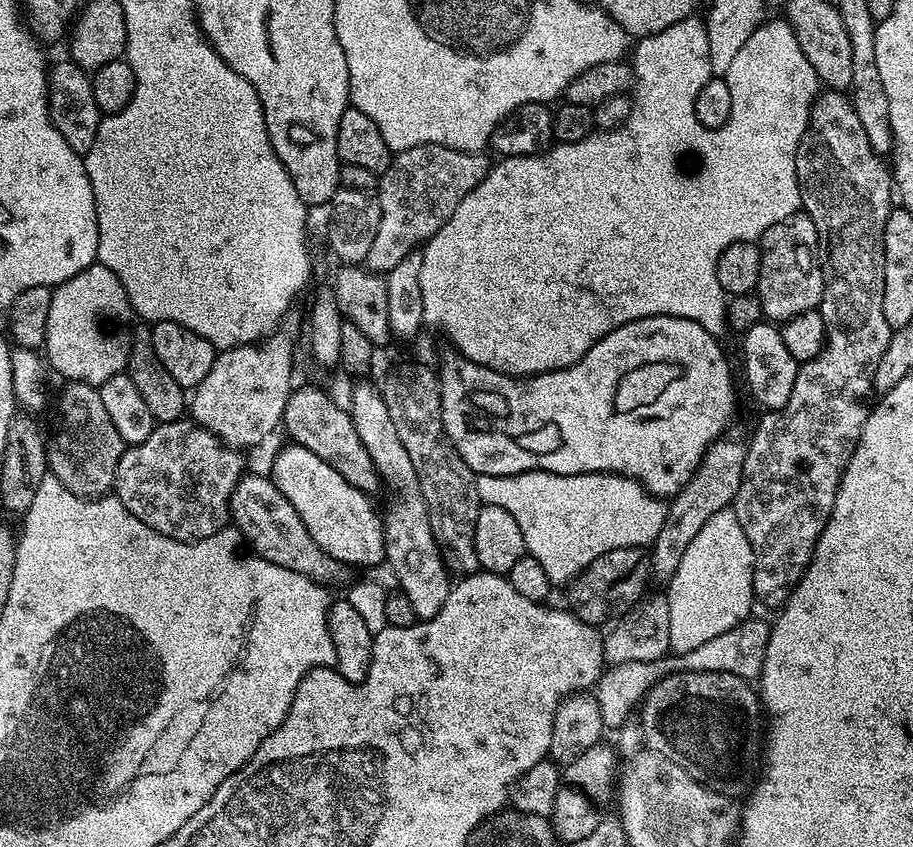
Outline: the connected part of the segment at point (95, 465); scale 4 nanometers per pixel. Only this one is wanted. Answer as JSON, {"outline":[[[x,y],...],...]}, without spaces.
{"outline":[[[68,382],[56,400],[56,433],[51,433],[48,445],[48,471],[62,482],[64,488],[85,498],[99,498],[113,491],[118,462],[126,447],[122,434],[114,430],[106,406],[102,406],[99,387]]]}

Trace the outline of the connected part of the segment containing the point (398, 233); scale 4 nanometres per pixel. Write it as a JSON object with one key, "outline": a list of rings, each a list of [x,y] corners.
{"outline":[[[432,143],[395,153],[390,166],[377,181],[379,224],[365,267],[374,273],[386,274],[406,255],[427,243],[449,220],[462,198],[484,180],[490,167],[486,157],[485,153],[458,151]]]}

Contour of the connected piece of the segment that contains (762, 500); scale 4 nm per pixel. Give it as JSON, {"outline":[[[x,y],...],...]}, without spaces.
{"outline":[[[821,91],[813,102],[808,129],[796,151],[796,177],[800,203],[818,230],[826,261],[824,297],[818,305],[820,317],[824,319],[824,349],[815,360],[800,364],[790,402],[779,409],[776,428],[760,428],[752,441],[747,441],[742,482],[730,505],[753,548],[755,599],[760,604],[769,604],[773,610],[783,605],[802,578],[818,538],[828,525],[840,479],[868,420],[870,408],[864,405],[863,396],[870,392],[870,369],[882,358],[894,331],[886,322],[886,314],[882,314],[884,231],[886,218],[894,207],[894,176],[889,165],[870,146],[870,138],[862,130],[851,99],[843,91]]]}

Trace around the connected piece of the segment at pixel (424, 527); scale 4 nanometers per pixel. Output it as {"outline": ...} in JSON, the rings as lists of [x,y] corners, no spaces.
{"outline":[[[376,384],[353,386],[350,415],[354,422],[354,430],[362,446],[366,446],[381,481],[388,483],[389,480],[393,490],[396,491],[392,496],[392,505],[389,506],[388,513],[385,511],[382,516],[384,554],[387,563],[389,565],[392,563],[392,568],[396,571],[396,580],[400,583],[397,584],[399,591],[404,592],[406,598],[410,598],[411,604],[414,605],[417,621],[429,620],[440,613],[448,600],[450,572],[446,567],[445,557],[443,555],[440,557],[442,548],[432,535],[427,504],[420,493],[414,465],[410,462],[410,456],[406,454],[401,439],[398,438],[398,430],[394,428],[390,411],[386,408],[381,389]]]}

